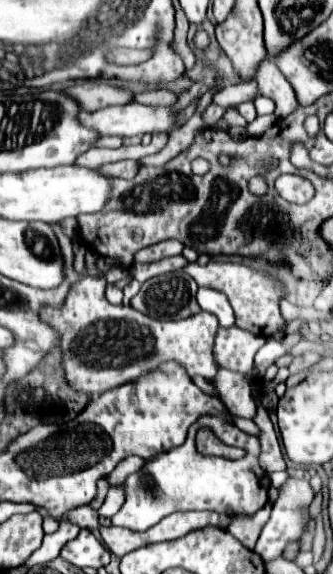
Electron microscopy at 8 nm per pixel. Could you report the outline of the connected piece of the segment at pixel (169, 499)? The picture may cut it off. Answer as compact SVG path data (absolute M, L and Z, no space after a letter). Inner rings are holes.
M203 416L199 418L187 434L185 444L171 448L163 454L157 454L155 458L147 460L147 464L135 472L129 474L123 490L125 490L125 502L121 510L111 518L113 526L129 528L133 532L145 532L151 526L155 526L161 518L173 512L187 512L187 510L211 510L221 512L229 516L243 516L243 514L255 514L263 504L267 504L267 492L269 492L269 476L259 466L259 450L261 444L255 436L249 436L241 432L237 426L225 424L219 418ZM201 428L209 428L215 432L221 442L229 446L241 446L247 450L247 456L241 460L225 460L217 456L201 456L195 450L195 434Z

